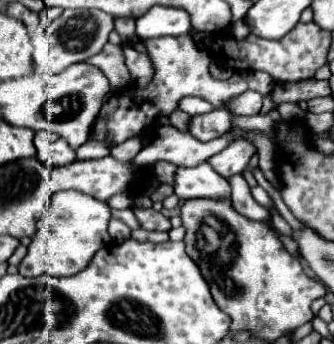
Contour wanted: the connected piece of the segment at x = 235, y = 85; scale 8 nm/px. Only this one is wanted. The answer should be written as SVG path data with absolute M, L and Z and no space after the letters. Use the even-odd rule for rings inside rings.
M159 37L145 41L147 53L155 65L155 81L147 85L147 89L123 89L123 101L119 109L107 117L107 121L95 121L89 139L103 141L111 137L113 143L123 143L133 135L139 135L145 127L149 127L157 117L169 115L179 105L179 99L187 95L201 97L209 101L215 109L227 109L229 101L239 97L243 91L261 91L271 93L273 79L263 71L233 71L233 75L225 81L213 79L209 73L209 51L199 49L191 37Z

